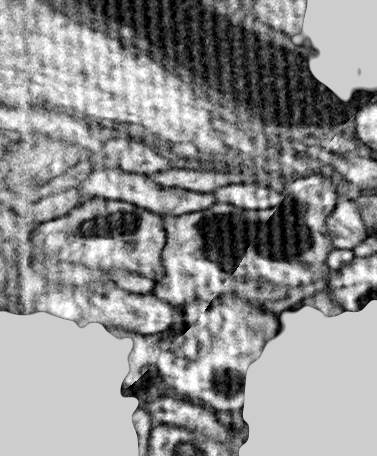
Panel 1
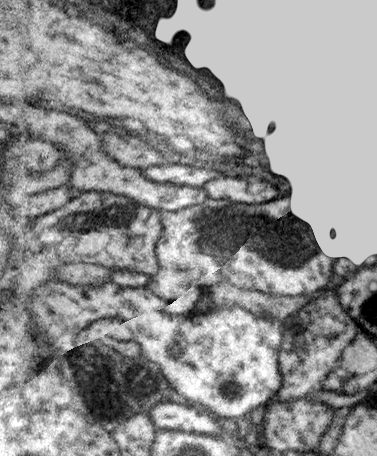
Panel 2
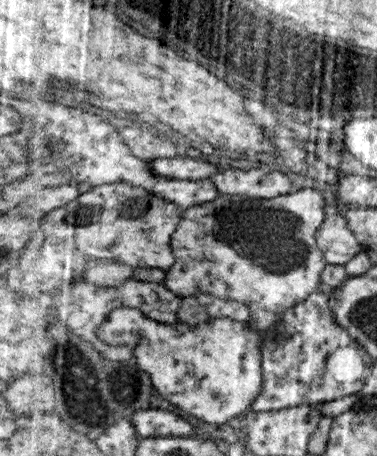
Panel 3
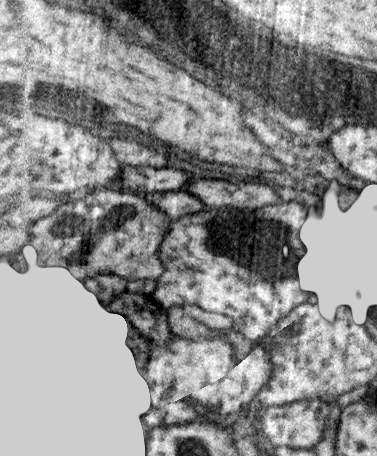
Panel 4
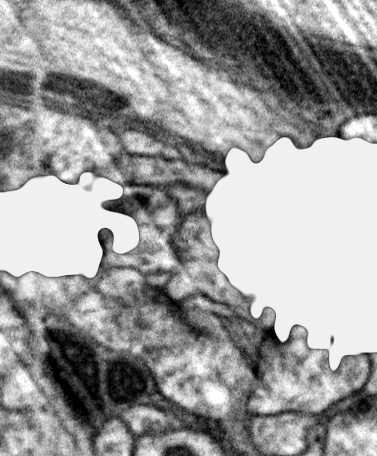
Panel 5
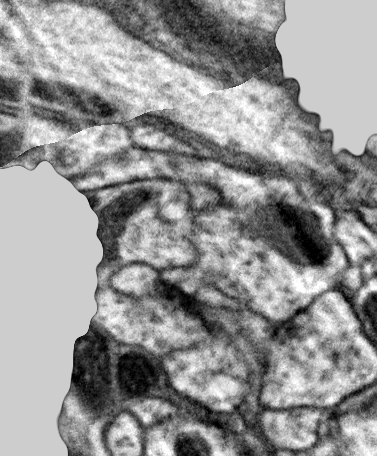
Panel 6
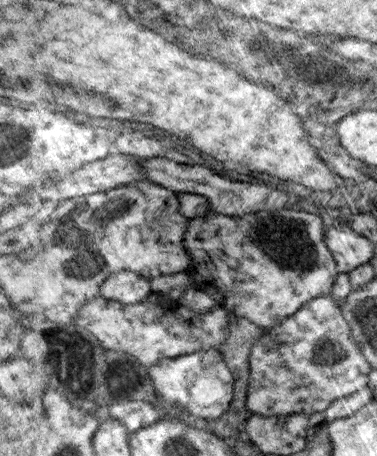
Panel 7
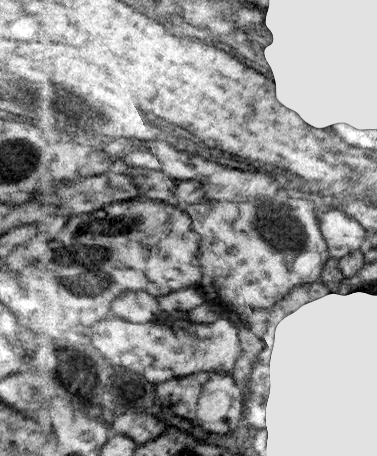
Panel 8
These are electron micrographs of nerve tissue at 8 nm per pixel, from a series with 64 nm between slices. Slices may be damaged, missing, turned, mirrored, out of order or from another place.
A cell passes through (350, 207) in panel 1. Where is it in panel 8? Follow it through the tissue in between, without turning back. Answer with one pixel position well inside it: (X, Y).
(344, 236)

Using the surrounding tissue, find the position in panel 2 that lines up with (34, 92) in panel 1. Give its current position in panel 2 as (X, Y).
(30, 85)

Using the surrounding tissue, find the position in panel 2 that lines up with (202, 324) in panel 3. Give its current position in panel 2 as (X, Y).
(217, 317)

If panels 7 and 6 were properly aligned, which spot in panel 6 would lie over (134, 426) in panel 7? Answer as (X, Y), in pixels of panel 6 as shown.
(146, 420)

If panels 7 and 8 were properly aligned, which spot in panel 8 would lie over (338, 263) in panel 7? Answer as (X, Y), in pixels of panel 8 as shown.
(330, 247)

